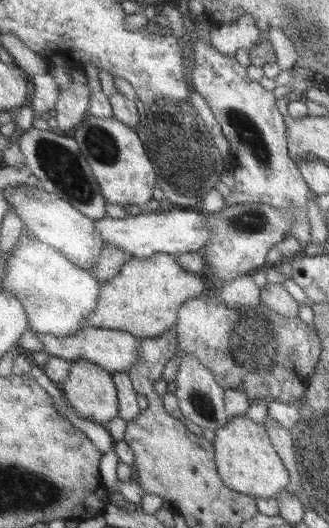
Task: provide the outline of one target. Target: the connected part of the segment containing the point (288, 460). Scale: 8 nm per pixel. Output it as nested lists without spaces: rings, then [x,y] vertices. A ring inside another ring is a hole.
[[[267,418],[264,426],[267,429],[268,435],[271,437],[271,443],[275,445],[275,449],[291,473],[291,484],[288,485],[286,491],[298,497],[298,490],[303,487],[303,483],[295,457],[295,436],[291,430],[286,430],[284,426],[280,426],[272,418]]]

